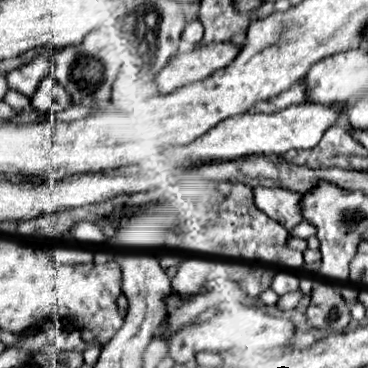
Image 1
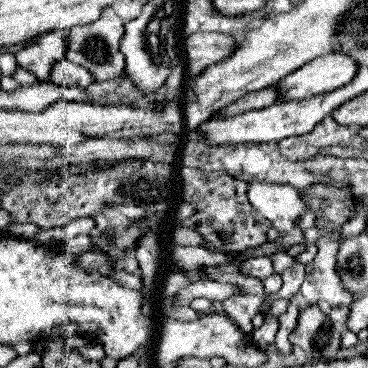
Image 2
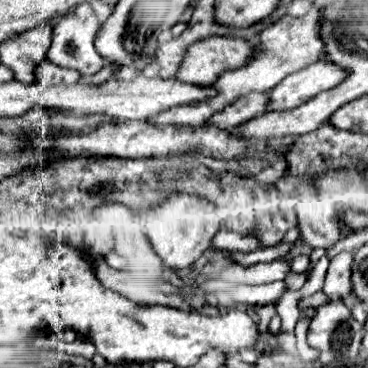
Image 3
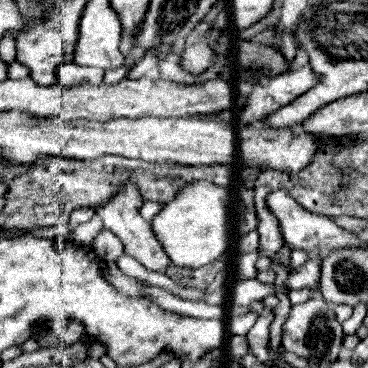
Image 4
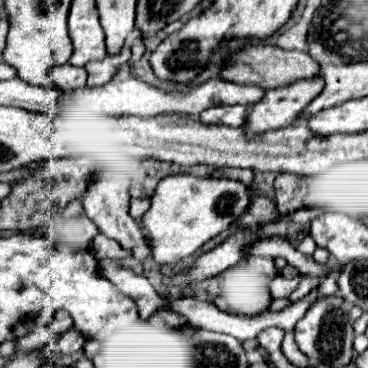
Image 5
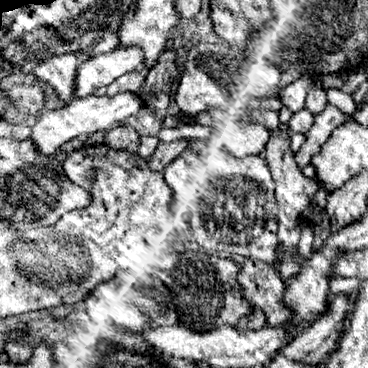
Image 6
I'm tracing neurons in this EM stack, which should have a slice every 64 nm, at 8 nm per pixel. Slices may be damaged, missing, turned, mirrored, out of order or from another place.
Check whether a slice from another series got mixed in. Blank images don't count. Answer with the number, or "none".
6

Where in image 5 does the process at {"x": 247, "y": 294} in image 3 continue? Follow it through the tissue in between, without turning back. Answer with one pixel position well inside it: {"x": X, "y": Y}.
{"x": 281, "y": 287}

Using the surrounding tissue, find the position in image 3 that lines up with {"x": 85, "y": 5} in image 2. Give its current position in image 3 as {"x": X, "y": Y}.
{"x": 65, "y": 5}

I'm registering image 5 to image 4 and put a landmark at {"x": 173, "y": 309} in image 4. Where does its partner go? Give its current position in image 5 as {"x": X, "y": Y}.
{"x": 156, "y": 308}

